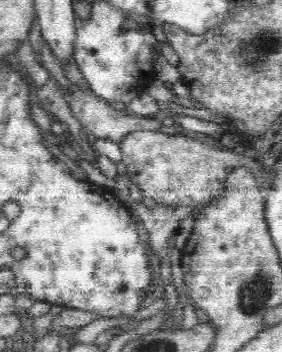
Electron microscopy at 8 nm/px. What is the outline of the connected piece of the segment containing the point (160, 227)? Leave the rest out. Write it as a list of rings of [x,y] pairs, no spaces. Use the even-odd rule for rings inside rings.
[[[128,195],[117,197],[122,204],[129,207],[129,215],[133,220],[141,221],[148,232],[149,247],[159,258],[161,263],[168,257],[166,240],[174,235],[179,227],[179,221],[189,216],[195,216],[200,210],[188,206],[162,206],[157,204],[154,208],[145,207],[142,203],[128,202]]]

